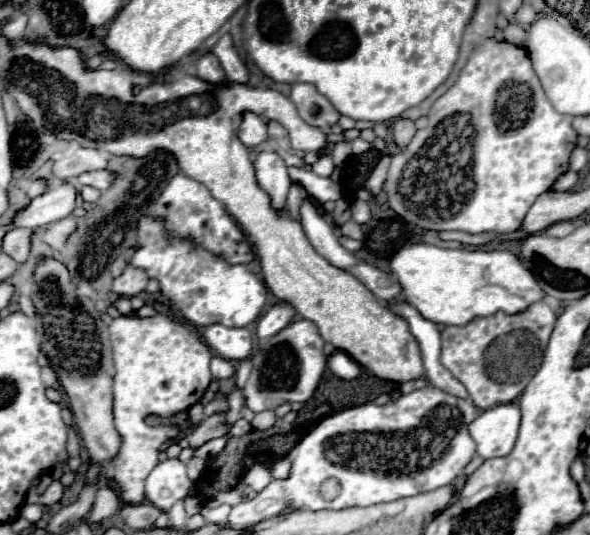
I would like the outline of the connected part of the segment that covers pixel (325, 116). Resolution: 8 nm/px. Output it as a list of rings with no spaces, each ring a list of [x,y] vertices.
[[[294,83],[290,93],[292,103],[296,105],[298,115],[312,127],[318,129],[330,129],[338,125],[340,113],[334,109],[334,105],[322,97],[314,85],[310,83]]]

